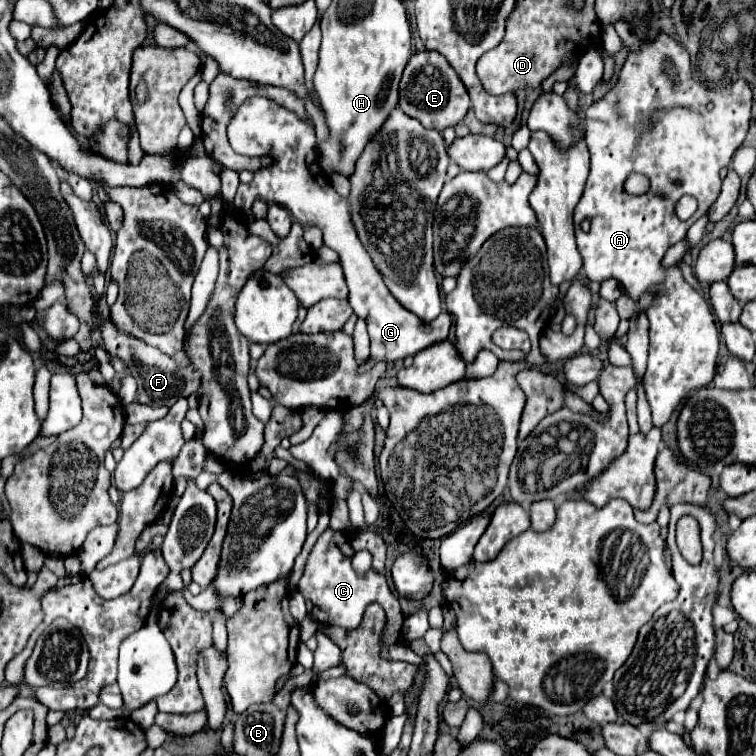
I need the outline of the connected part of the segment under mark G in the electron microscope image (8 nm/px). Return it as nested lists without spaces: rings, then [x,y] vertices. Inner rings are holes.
[[[252,96],[242,106],[238,106],[236,114],[228,122],[228,140],[236,152],[248,156],[264,156],[264,154],[274,156],[274,164],[270,168],[258,170],[250,184],[238,186],[234,206],[238,206],[238,210],[250,210],[254,200],[278,204],[286,208],[296,222],[304,226],[318,226],[324,232],[324,244],[340,254],[344,278],[350,288],[348,302],[352,310],[360,318],[366,318],[368,322],[372,352],[364,368],[370,368],[380,360],[386,362],[404,360],[406,356],[414,356],[420,350],[448,338],[450,314],[442,312],[436,320],[426,324],[410,310],[402,308],[402,304],[394,300],[394,296],[386,288],[380,272],[374,268],[368,252],[358,240],[358,234],[350,220],[348,198],[340,196],[330,186],[330,182],[322,182],[320,186],[320,182],[316,182],[314,176],[310,174],[308,160],[316,160],[316,136],[312,124],[300,122],[292,112],[286,112],[286,108],[276,106],[270,98]]]

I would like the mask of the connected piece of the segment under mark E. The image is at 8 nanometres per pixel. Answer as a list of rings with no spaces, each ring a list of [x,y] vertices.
[[[420,50],[410,56],[400,80],[398,94],[400,110],[416,118],[420,124],[424,124],[424,128],[434,128],[438,132],[448,126],[456,126],[470,108],[470,98],[462,80],[454,72],[454,68],[444,60],[444,56],[434,50]]]

